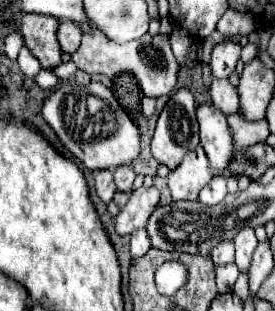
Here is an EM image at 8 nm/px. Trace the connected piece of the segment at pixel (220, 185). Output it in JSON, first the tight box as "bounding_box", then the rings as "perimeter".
{"bounding_box":[199,176,227,206],"perimeter":[[[213,176],[213,180],[201,190],[199,194],[199,202],[205,206],[215,206],[219,202],[223,202],[223,198],[227,196],[227,182],[223,176]]]}

